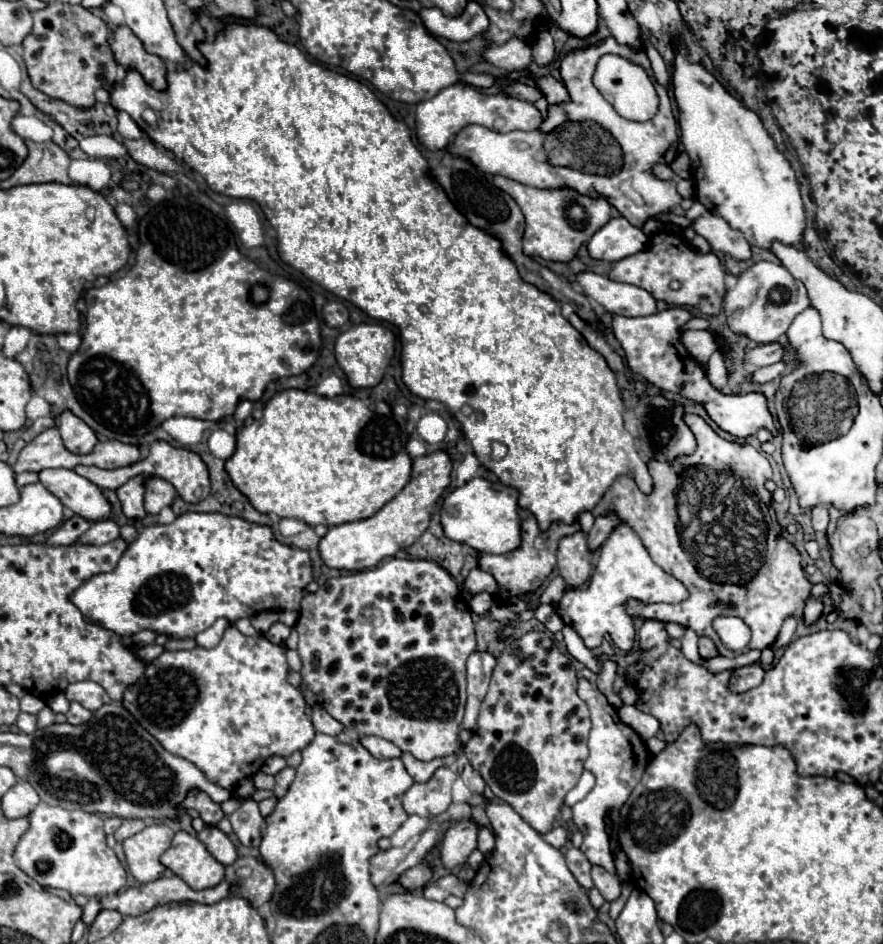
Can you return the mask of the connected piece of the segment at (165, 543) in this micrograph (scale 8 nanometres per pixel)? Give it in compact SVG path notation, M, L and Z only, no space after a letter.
M186 512L182 516L178 516L172 524L154 524L144 528L138 538L134 542L128 544L126 552L122 554L118 566L112 572L106 574L96 574L92 578L88 578L86 582L82 582L72 594L70 600L72 604L76 604L76 608L82 612L86 622L94 622L106 630L112 630L118 636L134 636L140 630L152 630L156 634L166 634L174 640L180 638L194 638L196 634L200 634L202 630L210 628L218 618L226 618L230 624L234 624L238 618L250 618L256 612L262 610L298 610L300 608L300 600L304 596L304 588L306 584L312 580L312 564L310 564L310 554L306 550L300 548L292 548L292 546L284 546L280 544L272 530L268 526L258 526L252 522L246 522L244 518L236 518L236 516L224 516L218 512L210 512L210 514L200 514L200 512Z

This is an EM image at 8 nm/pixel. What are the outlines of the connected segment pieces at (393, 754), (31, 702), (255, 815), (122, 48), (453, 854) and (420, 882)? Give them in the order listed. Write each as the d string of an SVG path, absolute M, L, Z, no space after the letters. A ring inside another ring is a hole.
M366 736L366 738L360 738L360 742L376 758L400 758L402 756L402 750L384 738Z
M28 693L26 696L20 699L20 709L36 715L45 706L45 702L41 700L42 699L36 698Z
M244 800L240 804L240 808L232 816L228 816L228 820L230 820L232 830L236 832L238 840L242 842L242 846L250 846L250 848L260 846L266 822L254 800ZM240 814L246 814L246 820L240 820Z
M120 26L110 38L114 58L126 70L136 70L154 90L166 90L166 64L160 56L148 54L142 42L132 34L128 26Z
M474 820L456 822L446 830L440 848L440 862L444 868L454 870L468 860L470 852L476 848L476 834L478 828Z
M420 862L418 866L406 870L400 876L400 884L408 890L416 890L416 888L424 888L432 878L432 868L428 866L428 862Z

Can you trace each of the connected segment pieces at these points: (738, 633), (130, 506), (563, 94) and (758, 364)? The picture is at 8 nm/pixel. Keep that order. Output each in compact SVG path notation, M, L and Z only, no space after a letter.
M718 616L712 622L716 634L720 636L722 644L730 650L744 650L750 642L750 628L734 616Z
M144 476L130 478L124 486L118 488L118 498L122 502L122 512L130 520L138 520L146 516L144 510Z
M546 76L546 78L538 78L536 80L538 88L544 92L548 104L564 104L570 100L568 96L568 90L564 88L564 84L560 84L556 78L552 76Z
M762 344L756 346L754 350L750 350L744 356L744 364L746 366L754 366L754 368L762 368L762 366L770 366L774 362L782 360L782 346L780 344Z

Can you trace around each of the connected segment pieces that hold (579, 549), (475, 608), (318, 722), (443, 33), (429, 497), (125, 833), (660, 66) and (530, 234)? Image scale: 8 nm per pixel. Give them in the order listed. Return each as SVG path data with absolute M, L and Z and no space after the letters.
M576 532L560 540L556 558L558 574L564 576L568 588L578 588L590 578L590 550L586 546L586 536L582 532Z
M482 592L482 594L474 594L472 600L470 600L470 610L472 610L474 614L478 614L478 616L488 614L490 606L492 606L492 596L486 594L486 592Z
M314 706L312 708L312 724L316 728L316 732L322 732L322 734L330 734L330 736L336 736L344 730L344 726L334 720L322 706Z
M470 2L464 14L458 18L448 18L440 12L440 8L422 8L420 18L428 32L436 38L448 38L452 42L466 42L474 36L480 36L488 28L488 16L480 8L480 4Z
M438 450L420 458L412 460L412 478L410 482L374 516L366 520L356 520L340 526L332 526L328 534L320 540L318 552L322 562L328 568L336 570L350 570L350 572L360 572L366 568L378 566L382 560L392 556L392 540L400 548L408 548L414 544L422 532L428 528L432 508L436 506L440 494L446 490L450 484L450 458L446 452Z
M124 820L122 826L116 830L116 836L114 836L114 838L116 838L118 842L122 842L122 840L134 836L136 832L140 832L144 826L146 826L144 820Z
M644 38L644 48L646 48L646 54L648 54L650 62L652 62L652 70L654 70L656 80L658 80L658 82L668 90L668 88L670 88L670 76L668 76L668 70L666 70L666 64L664 64L662 56L660 56L658 50L650 44L648 38Z
M494 178L494 184L496 188L508 192L524 212L526 228L522 242L526 256L540 256L550 262L568 262L576 256L578 248L610 220L610 204L606 198L590 198L572 188L532 188L510 178Z

